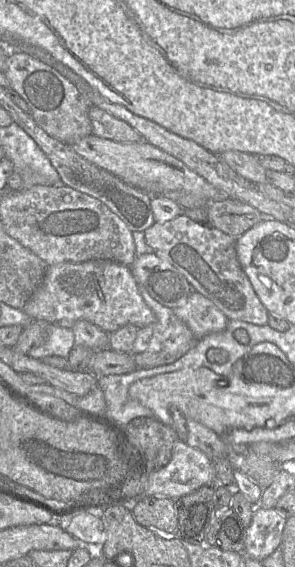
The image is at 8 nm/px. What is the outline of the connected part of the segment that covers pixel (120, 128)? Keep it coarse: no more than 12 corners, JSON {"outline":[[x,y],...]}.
{"outline":[[92,105],[92,133],[121,143],[146,141],[127,122]]}

